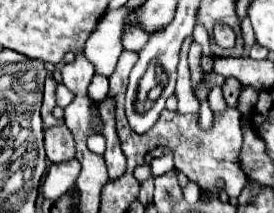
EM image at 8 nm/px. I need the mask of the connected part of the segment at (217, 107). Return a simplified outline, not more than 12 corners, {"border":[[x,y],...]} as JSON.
{"border":[[220,87],[208,95],[212,113],[220,115],[228,109]]}

